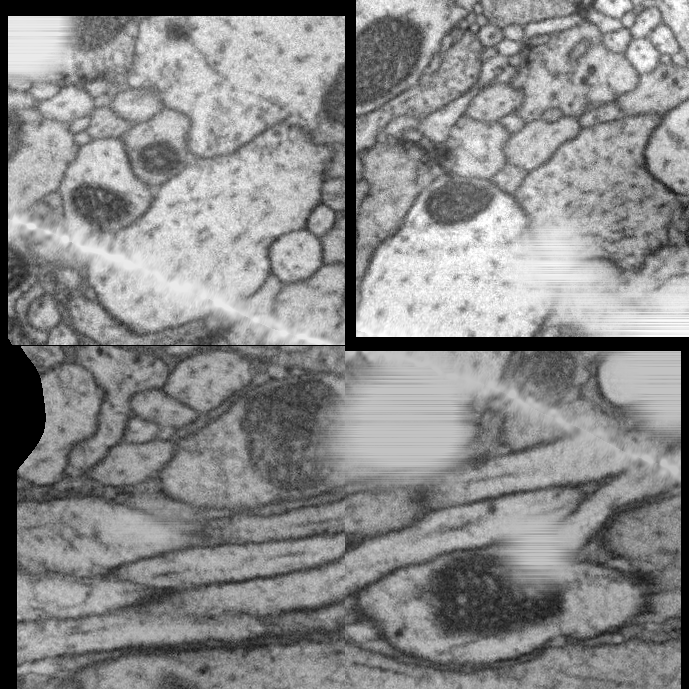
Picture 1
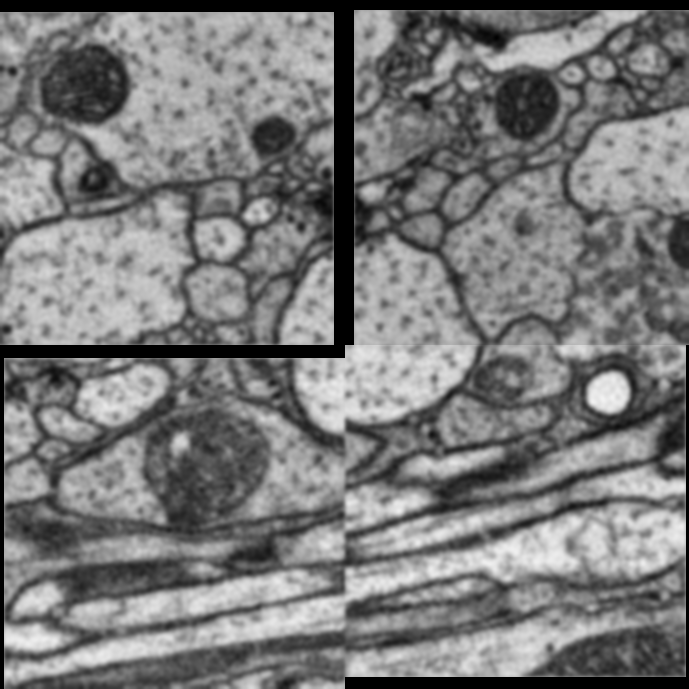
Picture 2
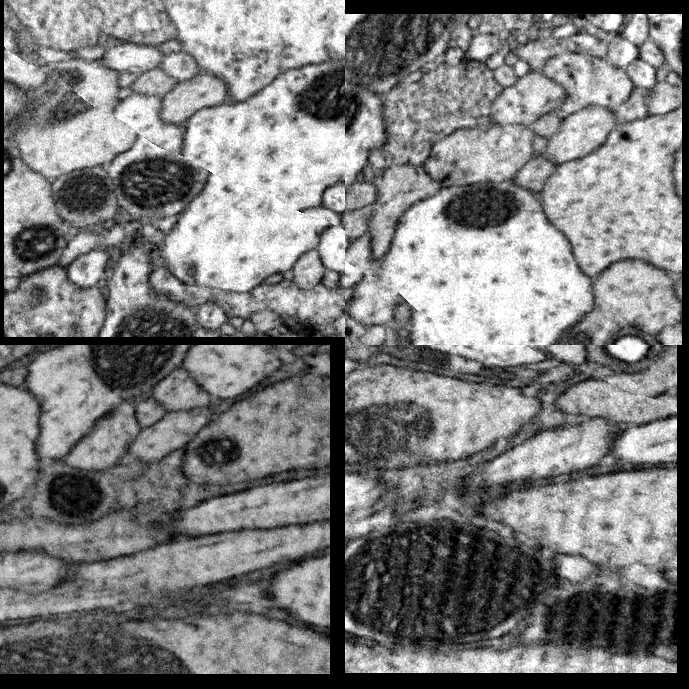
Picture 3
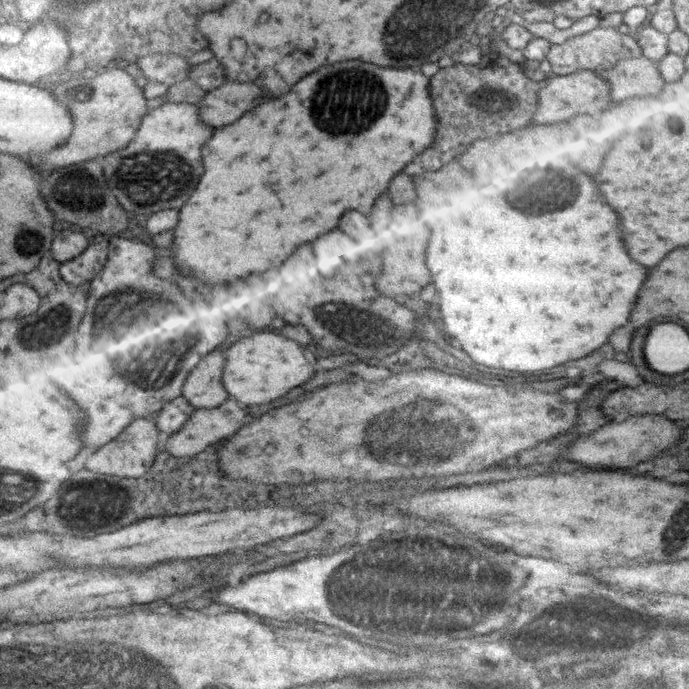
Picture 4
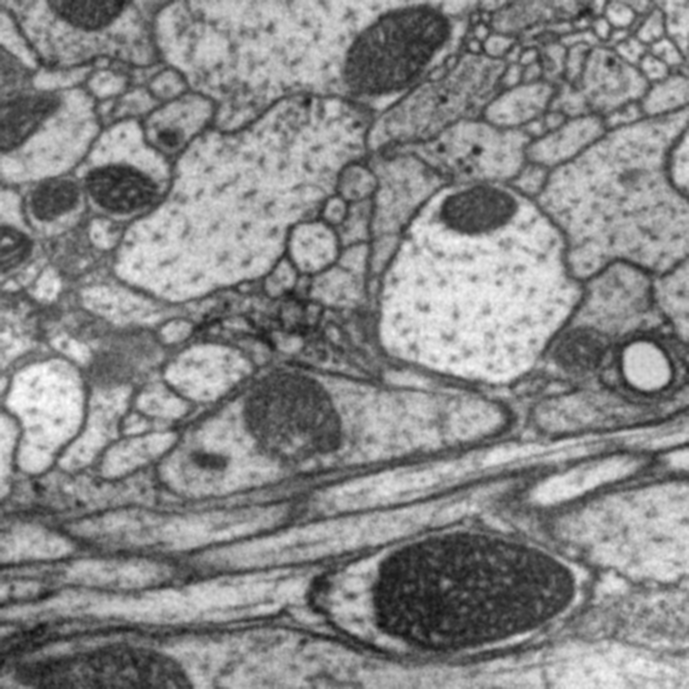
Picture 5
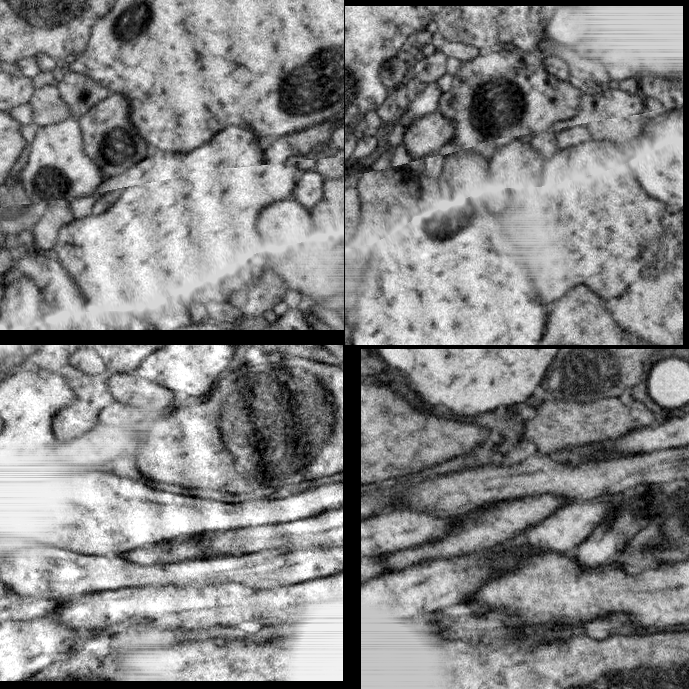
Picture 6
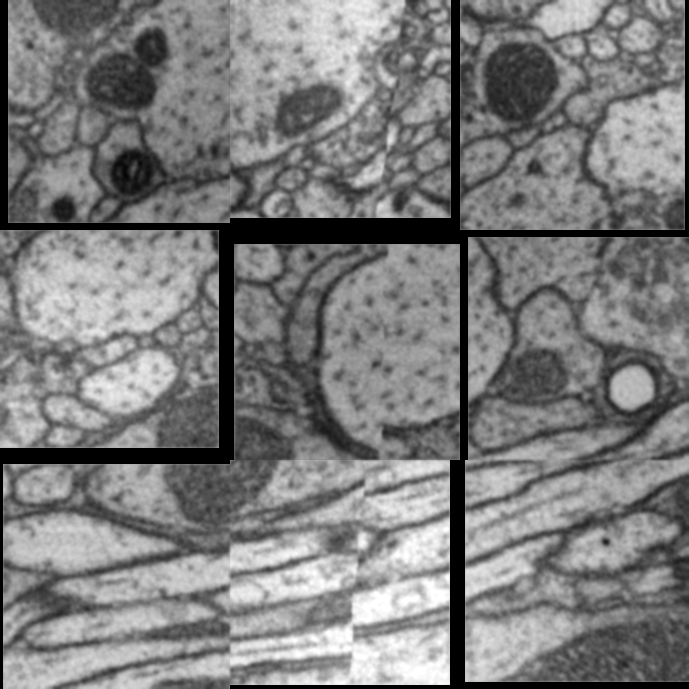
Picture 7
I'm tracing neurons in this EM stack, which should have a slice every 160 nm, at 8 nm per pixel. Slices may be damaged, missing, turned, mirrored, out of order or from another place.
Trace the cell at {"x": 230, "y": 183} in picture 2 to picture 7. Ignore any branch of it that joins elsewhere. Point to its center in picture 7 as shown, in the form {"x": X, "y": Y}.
{"x": 264, "y": 179}

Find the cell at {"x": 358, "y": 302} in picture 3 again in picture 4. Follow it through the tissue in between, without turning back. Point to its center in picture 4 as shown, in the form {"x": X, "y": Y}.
{"x": 405, "y": 272}

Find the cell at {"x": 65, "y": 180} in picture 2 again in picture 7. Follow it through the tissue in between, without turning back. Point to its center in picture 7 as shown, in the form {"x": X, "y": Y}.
{"x": 129, "y": 169}

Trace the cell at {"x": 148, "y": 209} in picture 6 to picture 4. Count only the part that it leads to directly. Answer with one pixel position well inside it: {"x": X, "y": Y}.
{"x": 286, "y": 172}

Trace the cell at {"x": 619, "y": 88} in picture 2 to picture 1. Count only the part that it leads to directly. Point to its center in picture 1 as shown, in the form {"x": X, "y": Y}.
{"x": 669, "y": 85}

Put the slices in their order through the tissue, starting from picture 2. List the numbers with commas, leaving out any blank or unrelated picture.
2, 7, 6, 1, 5, 3, 4

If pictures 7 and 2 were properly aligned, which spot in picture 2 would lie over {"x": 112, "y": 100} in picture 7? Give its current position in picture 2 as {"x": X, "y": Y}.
{"x": 94, "y": 104}

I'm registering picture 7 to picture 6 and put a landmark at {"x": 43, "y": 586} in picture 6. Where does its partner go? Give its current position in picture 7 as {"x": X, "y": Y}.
{"x": 21, "y": 619}

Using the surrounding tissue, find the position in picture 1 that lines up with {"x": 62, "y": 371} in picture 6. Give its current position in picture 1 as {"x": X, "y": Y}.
{"x": 63, "y": 390}

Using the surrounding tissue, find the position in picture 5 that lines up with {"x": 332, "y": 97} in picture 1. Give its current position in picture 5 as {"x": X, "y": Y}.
{"x": 331, "y": 85}

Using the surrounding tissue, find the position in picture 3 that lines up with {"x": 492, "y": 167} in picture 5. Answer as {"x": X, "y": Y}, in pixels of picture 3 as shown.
{"x": 470, "y": 172}

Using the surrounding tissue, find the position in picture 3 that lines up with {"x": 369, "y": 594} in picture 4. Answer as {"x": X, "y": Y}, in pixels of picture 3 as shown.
{"x": 363, "y": 588}

